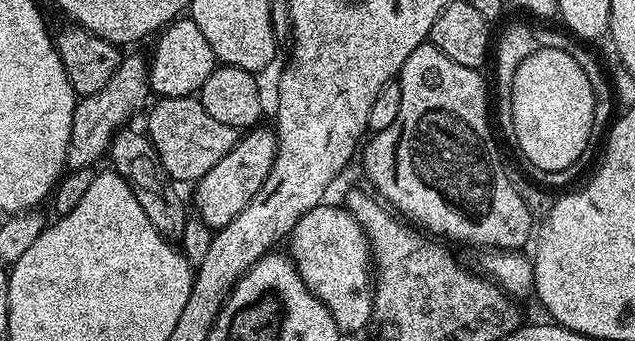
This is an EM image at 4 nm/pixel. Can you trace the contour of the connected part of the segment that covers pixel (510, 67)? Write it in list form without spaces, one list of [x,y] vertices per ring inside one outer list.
[[[514,24],[511,28],[503,30],[502,37],[499,40],[497,37],[496,47],[492,52],[492,68],[494,64],[494,72],[498,75],[499,100],[498,112],[496,108],[496,124],[499,129],[502,127],[510,130],[514,127],[512,122],[512,98],[510,97],[512,94],[512,76],[516,74],[520,62],[524,62],[524,58],[528,58],[528,54],[536,54],[536,50],[544,50],[545,48],[568,49],[572,58],[576,58],[576,62],[580,62],[580,70],[584,70],[584,74],[588,74],[588,82],[592,82],[592,90],[594,91],[594,127],[598,130],[609,129],[612,117],[615,115],[614,108],[616,109],[611,81],[608,79],[607,73],[606,76],[602,73],[601,62],[586,49],[589,47],[582,42],[574,42],[574,45],[570,45],[571,37],[566,36],[561,36],[560,33],[553,32],[550,28],[533,28],[530,24]]]

